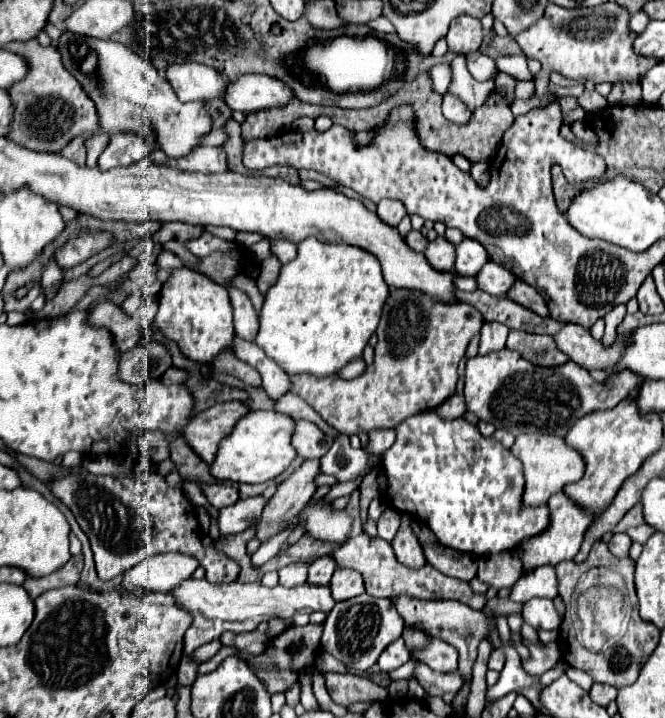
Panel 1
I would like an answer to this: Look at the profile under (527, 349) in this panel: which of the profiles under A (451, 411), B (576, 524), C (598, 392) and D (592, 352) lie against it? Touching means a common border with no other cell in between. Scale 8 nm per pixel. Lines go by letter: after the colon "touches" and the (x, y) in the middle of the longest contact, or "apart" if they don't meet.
A: apart
B: apart
C: touches (533, 363)
D: touches (558, 348)

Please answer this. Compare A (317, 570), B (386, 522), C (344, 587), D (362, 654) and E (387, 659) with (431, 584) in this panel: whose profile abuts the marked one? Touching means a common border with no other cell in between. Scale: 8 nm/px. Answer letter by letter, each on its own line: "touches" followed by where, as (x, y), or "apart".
A: touches (333, 560)
B: touches (384, 539)
C: touches (355, 571)
D: touches (377, 597)
E: apart

